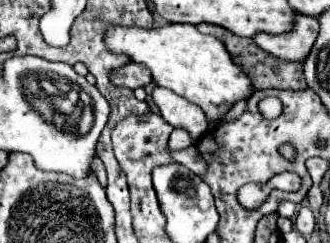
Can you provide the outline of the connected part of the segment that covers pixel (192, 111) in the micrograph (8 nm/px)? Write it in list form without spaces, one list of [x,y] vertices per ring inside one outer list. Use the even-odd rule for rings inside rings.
[[[161,86],[155,87],[152,98],[159,106],[161,116],[171,126],[187,128],[193,142],[199,142],[207,134],[207,118],[199,106],[193,106],[189,100],[185,100],[185,98],[177,96],[173,90],[165,90]]]

